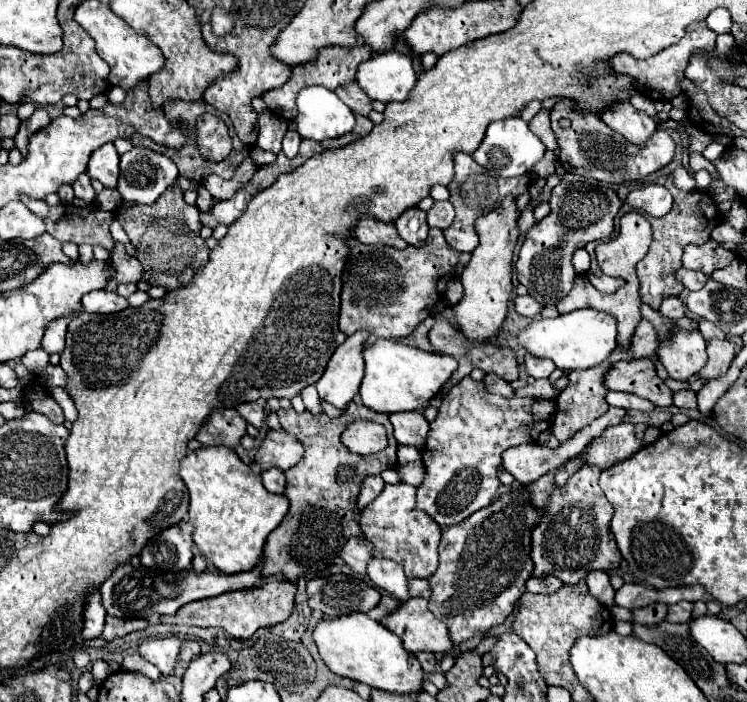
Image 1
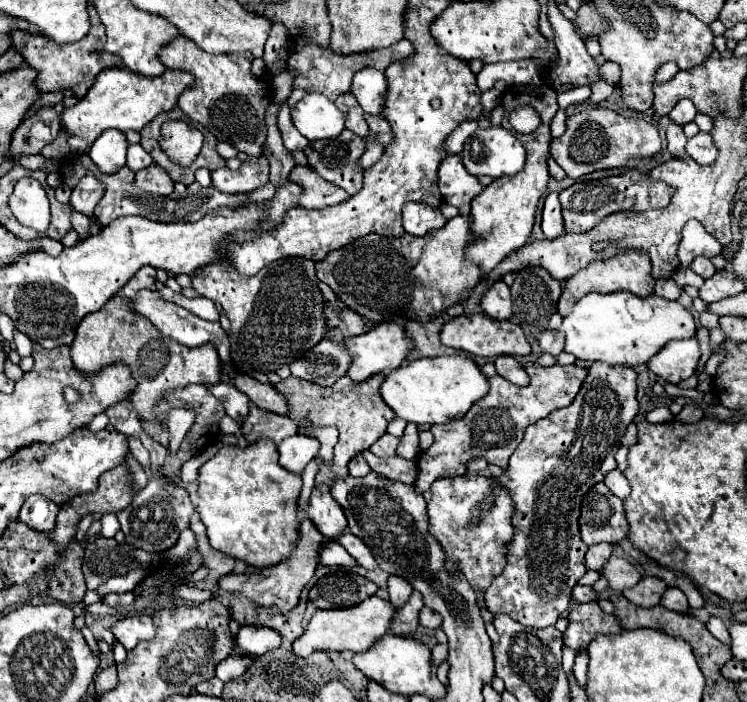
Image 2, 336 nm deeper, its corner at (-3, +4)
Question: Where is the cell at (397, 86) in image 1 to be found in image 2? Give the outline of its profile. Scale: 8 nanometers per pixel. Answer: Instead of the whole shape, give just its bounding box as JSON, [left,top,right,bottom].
[350,70,386,114]

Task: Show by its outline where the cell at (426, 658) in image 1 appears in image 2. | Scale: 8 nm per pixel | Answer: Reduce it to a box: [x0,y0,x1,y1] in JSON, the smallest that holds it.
[390,590,424,636]

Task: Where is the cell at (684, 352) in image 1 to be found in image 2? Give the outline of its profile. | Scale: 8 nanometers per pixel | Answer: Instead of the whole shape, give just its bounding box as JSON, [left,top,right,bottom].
[646,338,700,384]

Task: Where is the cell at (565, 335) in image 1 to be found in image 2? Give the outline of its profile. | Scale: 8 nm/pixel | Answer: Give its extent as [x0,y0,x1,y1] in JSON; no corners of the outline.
[560,290,696,366]

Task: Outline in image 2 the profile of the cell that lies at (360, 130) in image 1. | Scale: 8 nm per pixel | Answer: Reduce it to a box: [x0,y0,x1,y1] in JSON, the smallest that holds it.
[304,130,366,194]

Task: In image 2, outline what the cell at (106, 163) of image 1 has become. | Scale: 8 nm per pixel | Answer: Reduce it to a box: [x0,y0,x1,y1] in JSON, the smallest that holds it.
[88,130,126,174]

